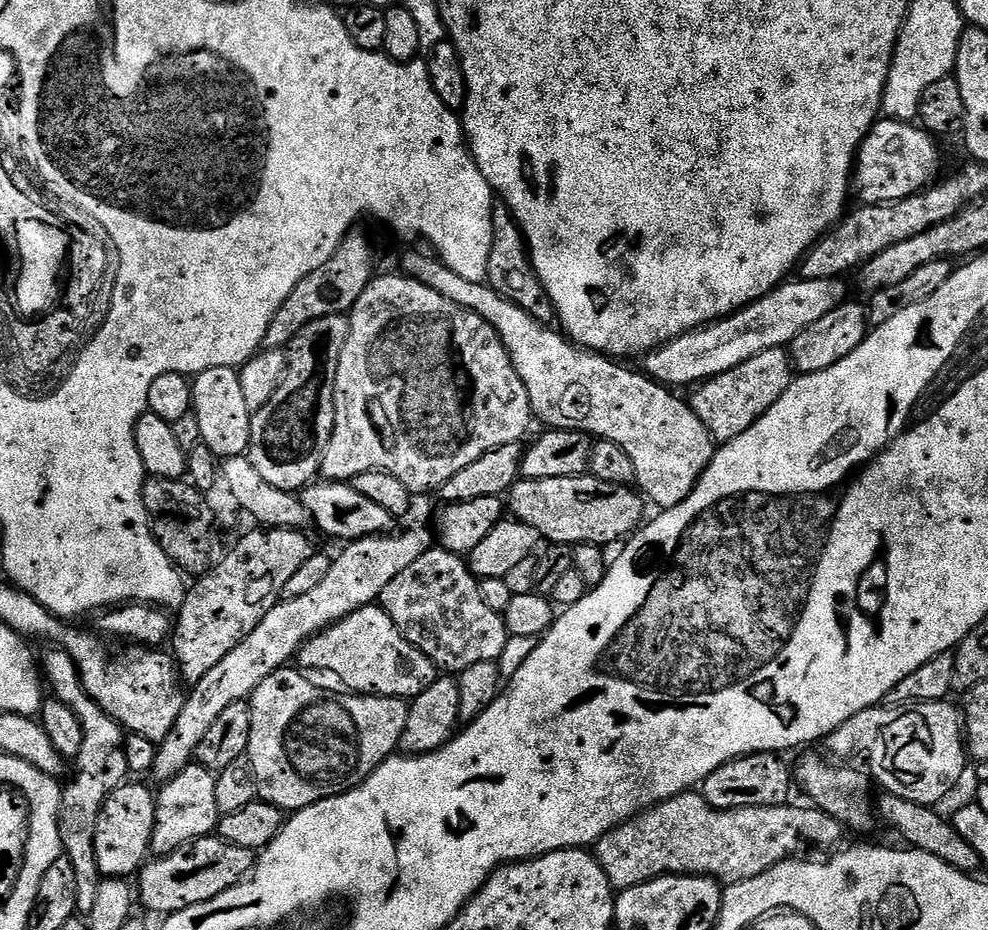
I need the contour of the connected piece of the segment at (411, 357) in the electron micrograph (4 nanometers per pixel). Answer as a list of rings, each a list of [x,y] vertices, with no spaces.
[[[377,275],[371,279],[366,290],[362,291],[362,296],[354,302],[348,316],[348,337],[342,346],[334,378],[334,434],[320,463],[320,476],[328,482],[350,482],[358,474],[389,472],[414,494],[435,493],[446,482],[450,482],[450,478],[454,478],[458,470],[470,466],[470,462],[475,462],[477,458],[482,458],[486,450],[521,443],[525,439],[523,436],[527,434],[528,427],[534,424],[534,417],[526,386],[522,386],[522,378],[518,378],[518,370],[514,370],[514,362],[490,322],[486,322],[468,308],[450,302],[450,298],[442,298],[438,290],[430,290],[430,286],[413,280],[411,276],[399,275]]]

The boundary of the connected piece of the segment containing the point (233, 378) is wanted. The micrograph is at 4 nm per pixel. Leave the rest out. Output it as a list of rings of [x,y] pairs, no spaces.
[[[208,368],[192,385],[192,411],[198,416],[201,441],[218,458],[243,456],[248,451],[254,413],[246,406],[240,373],[235,368]]]

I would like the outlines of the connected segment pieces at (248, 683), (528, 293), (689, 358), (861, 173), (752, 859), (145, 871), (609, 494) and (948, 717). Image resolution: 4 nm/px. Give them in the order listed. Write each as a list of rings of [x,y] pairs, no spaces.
[[[412,528],[409,532],[397,531],[395,534],[383,536],[365,536],[363,540],[353,540],[340,557],[332,560],[330,570],[314,590],[302,594],[298,598],[284,598],[258,622],[256,629],[244,639],[206,678],[202,678],[187,693],[182,714],[178,714],[178,722],[174,722],[174,730],[166,734],[164,741],[156,749],[156,757],[152,763],[151,775],[157,776],[160,782],[173,780],[188,764],[193,763],[198,742],[206,730],[210,730],[218,714],[239,700],[248,700],[252,692],[270,674],[274,674],[289,663],[288,660],[299,653],[300,647],[310,637],[317,636],[323,628],[337,624],[342,618],[354,614],[354,610],[376,604],[382,590],[406,570],[406,566],[418,562],[422,554],[433,547],[434,536],[424,528]]]
[[[496,202],[492,205],[492,245],[490,246],[490,262],[488,263],[486,283],[500,295],[514,301],[519,308],[526,310],[536,320],[548,322],[553,319],[552,299],[542,286],[538,274],[532,268],[528,241],[524,239],[524,232],[516,223],[508,205],[503,202]]]
[[[792,278],[780,285],[770,294],[758,298],[753,304],[739,308],[729,316],[722,316],[711,324],[703,324],[693,332],[683,332],[678,338],[667,340],[665,344],[652,349],[643,357],[643,371],[657,384],[677,386],[676,384],[699,385],[734,366],[742,366],[750,358],[771,348],[784,348],[791,345],[803,328],[814,326],[818,318],[826,318],[830,310],[849,299],[848,288],[843,279],[806,280]]]
[[[887,118],[877,119],[876,123],[872,125],[868,136],[860,144],[860,150],[854,165],[854,188],[860,191],[861,201],[864,204],[889,204],[895,200],[905,200],[911,196],[916,195],[917,192],[925,191],[937,179],[936,171],[940,168],[940,148],[938,145],[937,137],[933,136],[930,132],[925,132],[923,128],[917,126],[915,123],[906,120],[890,120]]]
[[[689,790],[636,813],[625,824],[610,830],[601,840],[596,841],[594,855],[616,890],[638,886],[656,876],[669,874],[710,876],[727,886],[754,878],[789,858],[811,853],[808,852],[811,848],[817,848],[820,854],[828,854],[845,843],[846,829],[839,820],[815,806],[795,808],[794,804],[789,802],[765,808],[715,808],[706,802],[699,791]]]
[[[219,834],[199,836],[186,846],[165,856],[149,859],[138,873],[138,900],[152,912],[171,914],[190,906],[210,902],[226,890],[230,890],[255,869],[258,856],[246,850],[246,846],[234,846]]]
[[[591,474],[541,480],[521,478],[506,496],[507,507],[515,519],[529,524],[543,539],[545,536],[556,544],[567,546],[605,546],[615,540],[623,541],[641,527],[645,519],[643,503],[645,501],[635,487],[602,482]]]
[[[935,700],[907,706],[877,706],[854,714],[843,726],[827,737],[826,744],[832,747],[831,755],[848,762],[851,756],[861,756],[868,763],[866,772],[873,781],[884,787],[889,796],[906,798],[915,804],[939,805],[939,800],[948,796],[948,791],[964,776],[964,767],[970,764],[966,751],[966,737],[962,727],[962,712],[948,700]]]

